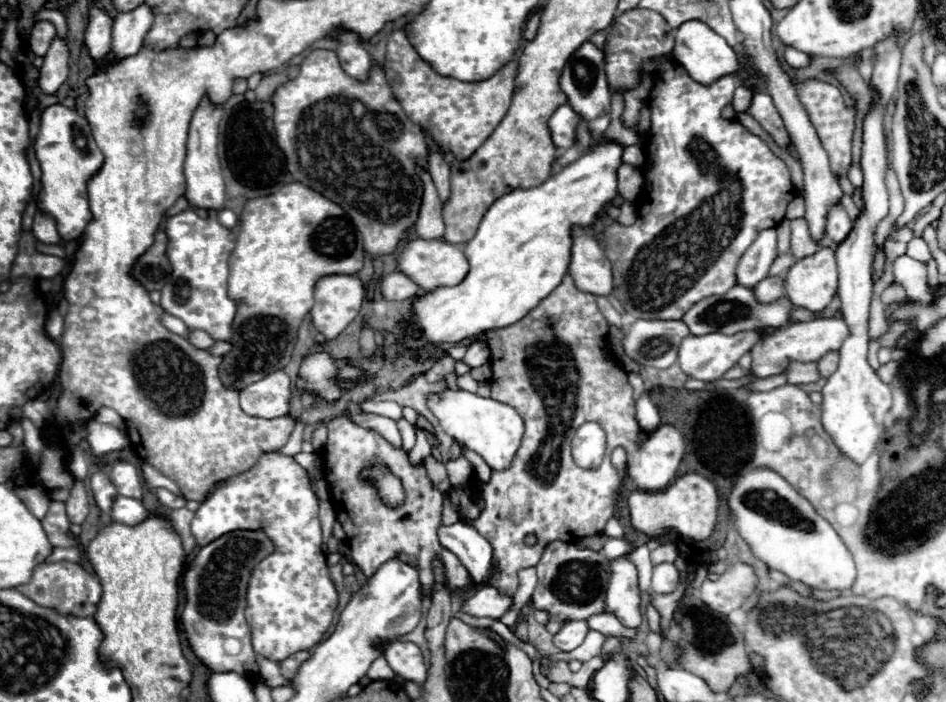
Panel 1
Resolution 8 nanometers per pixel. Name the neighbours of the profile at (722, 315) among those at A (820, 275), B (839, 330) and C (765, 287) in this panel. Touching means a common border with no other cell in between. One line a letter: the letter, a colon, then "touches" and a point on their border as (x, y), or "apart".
A: touches (791, 301)
B: touches (783, 328)
C: touches (765, 302)

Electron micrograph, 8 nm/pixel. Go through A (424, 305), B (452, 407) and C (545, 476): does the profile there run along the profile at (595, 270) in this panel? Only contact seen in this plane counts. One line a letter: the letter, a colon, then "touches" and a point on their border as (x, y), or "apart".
A: touches (572, 243)
B: apart
C: touches (578, 287)

